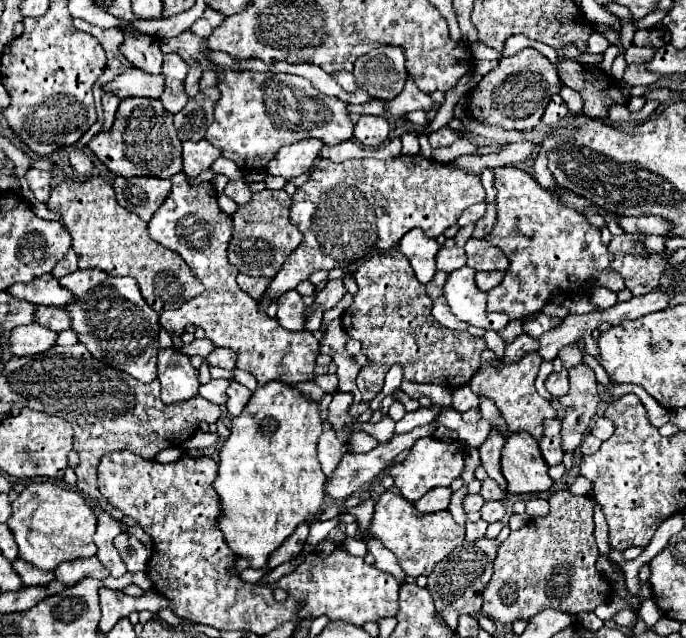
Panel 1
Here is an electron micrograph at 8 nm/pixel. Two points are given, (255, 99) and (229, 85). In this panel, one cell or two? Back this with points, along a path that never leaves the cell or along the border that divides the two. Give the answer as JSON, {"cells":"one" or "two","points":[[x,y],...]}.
{"cells":"one","points":[[245,86]]}

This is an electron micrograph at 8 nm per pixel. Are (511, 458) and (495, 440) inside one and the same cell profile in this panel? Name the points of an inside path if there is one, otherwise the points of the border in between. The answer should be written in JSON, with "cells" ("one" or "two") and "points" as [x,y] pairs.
{"cells":"two","points":[[505,489],[507,484],[506,479],[502,474],[500,458],[502,448],[506,443],[506,437]]}

